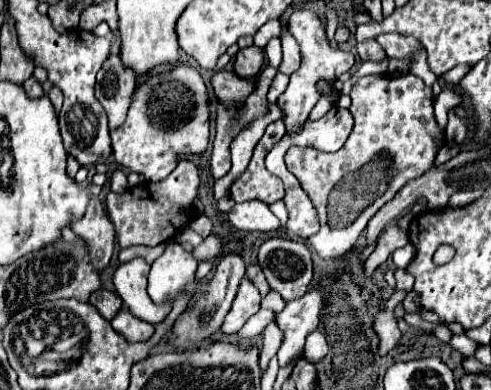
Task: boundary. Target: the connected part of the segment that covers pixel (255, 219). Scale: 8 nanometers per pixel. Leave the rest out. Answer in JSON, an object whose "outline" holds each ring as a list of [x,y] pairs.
{"outline":[[[246,201],[234,205],[228,213],[228,221],[236,229],[244,231],[272,231],[280,227],[278,217],[262,201]]]}

